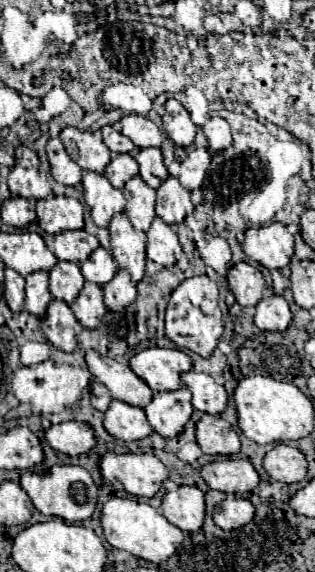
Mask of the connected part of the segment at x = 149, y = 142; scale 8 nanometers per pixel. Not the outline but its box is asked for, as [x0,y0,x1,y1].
[120,114,162,150]

